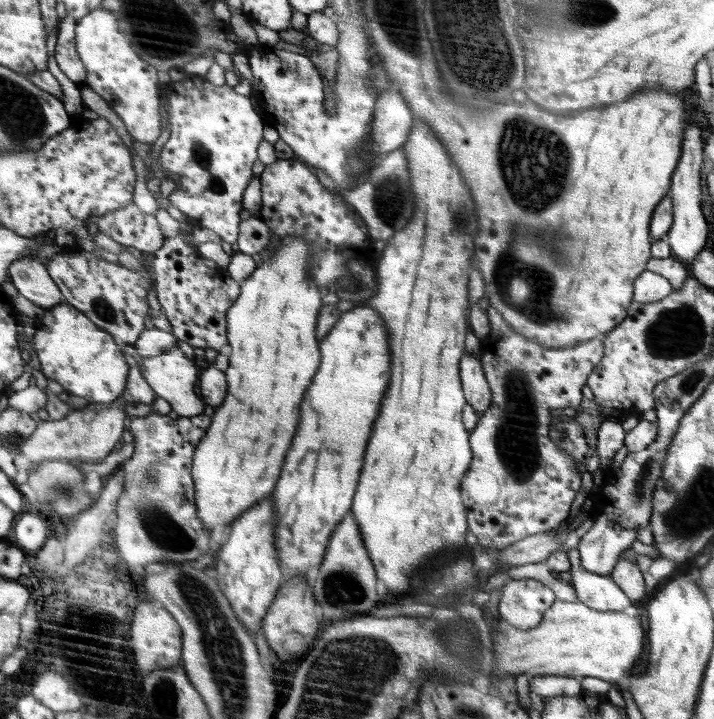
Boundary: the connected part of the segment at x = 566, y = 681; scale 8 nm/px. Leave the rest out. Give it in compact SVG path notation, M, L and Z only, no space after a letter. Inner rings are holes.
M556 675L532 676L529 688L543 701L555 696L576 696L582 692L580 678Z

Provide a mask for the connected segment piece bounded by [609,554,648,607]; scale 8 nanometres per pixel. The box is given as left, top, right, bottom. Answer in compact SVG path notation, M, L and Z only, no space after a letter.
M631 555L621 556L609 576L630 599L633 607L645 602L648 598L644 577Z

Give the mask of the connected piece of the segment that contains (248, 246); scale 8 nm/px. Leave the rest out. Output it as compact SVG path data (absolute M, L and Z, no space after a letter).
M259 215L251 216L240 224L240 234L236 242L235 250L248 254L264 251L270 243L271 232L269 226L264 224Z

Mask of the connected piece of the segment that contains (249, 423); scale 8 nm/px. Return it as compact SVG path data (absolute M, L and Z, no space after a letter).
M292 234L292 237L284 237L280 240L281 246L276 250L271 258L263 260L256 267L256 270L242 281L242 296L238 296L238 304L234 304L234 312L230 312L230 342L232 348L229 357L229 365L224 370L227 378L227 395L224 402L215 408L213 422L210 423L210 432L205 432L206 436L202 438L202 444L198 446L198 456L193 456L194 461L194 478L198 480L198 518L203 522L205 528L214 530L218 526L231 525L235 520L241 518L244 512L251 506L258 504L261 500L269 498L275 489L276 482L281 475L281 468L284 464L284 456L292 444L292 436L296 434L296 426L300 422L300 402L304 398L306 388L312 384L312 378L318 370L320 364L320 352L318 352L318 340L314 336L316 330L316 320L318 320L318 310L322 308L322 298L316 280L309 274L309 262L311 259L310 245L300 237Z

